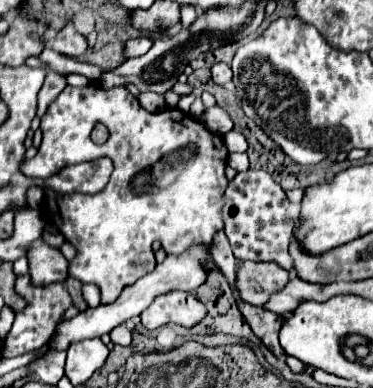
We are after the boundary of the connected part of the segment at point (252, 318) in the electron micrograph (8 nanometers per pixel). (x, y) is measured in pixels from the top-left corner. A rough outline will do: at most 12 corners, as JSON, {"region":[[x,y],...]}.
{"region":[[250,304],[242,316],[252,332],[278,358],[286,356],[278,346],[282,316],[266,314]]}

